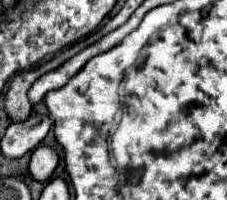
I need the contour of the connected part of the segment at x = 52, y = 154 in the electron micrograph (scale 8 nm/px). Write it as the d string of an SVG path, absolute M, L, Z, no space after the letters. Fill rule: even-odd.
M41 145L31 153L31 163L29 163L29 171L31 177L37 181L49 181L55 167L59 163L59 153L53 147Z

